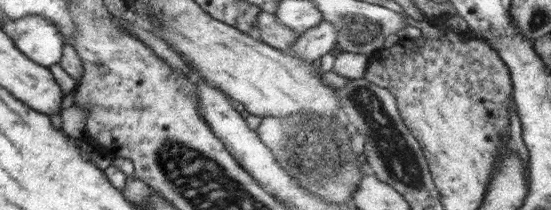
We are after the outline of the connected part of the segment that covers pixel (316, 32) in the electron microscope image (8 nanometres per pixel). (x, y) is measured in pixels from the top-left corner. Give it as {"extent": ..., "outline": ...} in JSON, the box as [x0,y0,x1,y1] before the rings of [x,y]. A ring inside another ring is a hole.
{"extent":[290,20,340,62],"outline":[[[322,20],[318,26],[309,28],[299,38],[295,39],[290,46],[290,52],[301,60],[313,62],[321,58],[323,54],[336,49],[336,40],[340,32],[333,27],[333,24]]]}

